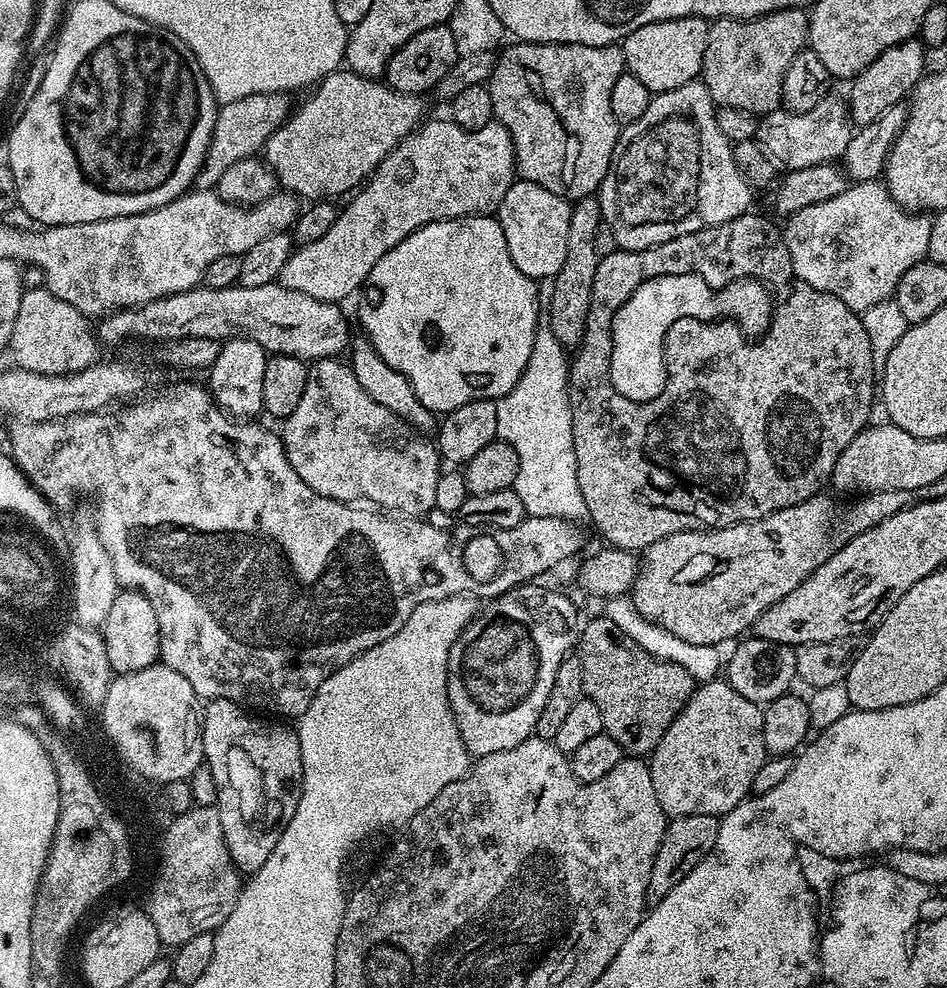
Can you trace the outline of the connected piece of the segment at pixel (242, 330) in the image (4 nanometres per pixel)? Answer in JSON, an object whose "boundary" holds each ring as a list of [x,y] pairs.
{"boundary":[[[278,282],[241,288],[206,288],[197,286],[173,296],[163,296],[138,308],[122,308],[99,321],[101,345],[116,344],[127,336],[145,336],[155,342],[206,338],[225,341],[237,334],[263,346],[265,352],[278,356],[297,356],[311,362],[336,358],[349,347],[348,320],[339,303],[322,302],[310,294],[283,288]]]}

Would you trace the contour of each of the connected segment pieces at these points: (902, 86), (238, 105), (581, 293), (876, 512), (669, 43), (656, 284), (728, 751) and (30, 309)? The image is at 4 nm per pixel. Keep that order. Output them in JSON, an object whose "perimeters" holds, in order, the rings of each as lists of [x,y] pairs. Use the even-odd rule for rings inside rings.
{"perimeters":[[[[909,38],[903,40],[900,44],[890,46],[866,66],[851,81],[846,103],[848,105],[848,114],[853,125],[869,124],[877,120],[890,106],[907,101],[910,93],[916,84],[920,81],[921,76],[925,75],[924,68],[925,45],[919,39]]],[[[287,93],[254,94],[221,105],[217,109],[214,130],[203,166],[197,172],[197,187],[202,190],[213,189],[230,165],[259,153],[270,134],[287,120],[292,109],[288,100],[290,98]]],[[[595,195],[584,196],[572,204],[570,231],[566,233],[566,262],[562,262],[562,270],[551,281],[552,297],[546,300],[546,322],[554,330],[554,338],[568,350],[579,349],[584,339],[584,323],[588,320],[594,290],[594,270],[598,270],[601,257],[594,250],[594,230],[601,222],[600,201]]],[[[882,490],[861,495],[847,508],[825,494],[817,494],[806,502],[786,506],[769,516],[757,520],[746,519],[740,524],[725,528],[713,528],[702,532],[679,532],[670,534],[664,540],[654,542],[641,555],[636,583],[630,592],[631,603],[636,605],[640,615],[647,620],[657,621],[670,634],[691,644],[720,646],[723,640],[735,641],[755,625],[758,617],[774,602],[786,598],[822,562],[826,562],[846,542],[858,534],[866,534],[878,522],[894,518],[902,509],[913,503],[913,493],[906,490]]],[[[679,16],[634,30],[622,41],[626,71],[634,74],[653,94],[693,83],[702,73],[709,27],[709,21],[703,16]]],[[[696,274],[652,277],[615,312],[610,337],[611,362],[608,376],[614,383],[614,388],[626,398],[650,401],[665,388],[668,379],[666,334],[671,333],[677,321],[694,319],[715,322],[729,319],[737,323],[745,335],[756,338],[767,331],[773,307],[769,289],[754,278],[734,280],[714,289]]],[[[717,678],[705,680],[693,691],[686,706],[670,722],[666,734],[658,742],[658,746],[650,754],[650,778],[654,782],[654,794],[658,794],[658,802],[662,802],[662,810],[669,818],[689,816],[690,814],[706,814],[707,816],[724,817],[734,806],[747,800],[754,777],[762,770],[769,757],[764,745],[764,708],[750,702],[728,685],[727,679]]],[[[27,287],[21,296],[8,345],[15,358],[15,365],[30,373],[47,376],[67,376],[81,372],[98,358],[98,340],[89,324],[91,323],[84,313],[58,298],[47,287]]]]}

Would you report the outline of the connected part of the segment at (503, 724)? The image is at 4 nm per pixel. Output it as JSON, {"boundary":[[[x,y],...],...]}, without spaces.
{"boundary":[[[536,582],[521,584],[489,599],[485,603],[488,605],[485,608],[483,605],[479,615],[452,643],[448,655],[448,701],[458,734],[462,734],[462,742],[473,757],[510,750],[510,746],[518,746],[518,742],[535,733],[538,714],[542,714],[542,706],[550,698],[550,686],[554,686],[554,674],[558,674],[558,666],[577,643],[574,628],[572,632],[575,606],[562,593],[538,585]]]}

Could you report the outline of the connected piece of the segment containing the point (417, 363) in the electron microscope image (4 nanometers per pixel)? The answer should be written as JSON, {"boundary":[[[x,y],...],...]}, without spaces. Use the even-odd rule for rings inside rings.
{"boundary":[[[485,214],[483,216],[459,216],[453,220],[439,220],[430,222],[414,234],[410,234],[398,246],[378,262],[364,281],[364,287],[359,293],[360,300],[360,324],[363,335],[367,336],[374,350],[387,364],[394,366],[414,386],[414,394],[418,394],[418,402],[426,406],[434,414],[447,414],[458,410],[458,406],[466,406],[466,402],[475,400],[499,400],[501,396],[510,394],[522,374],[526,370],[526,362],[530,358],[530,350],[534,346],[536,329],[542,320],[542,296],[537,281],[531,280],[518,266],[514,266],[514,258],[510,258],[510,250],[506,250],[506,234],[502,234],[502,226],[495,215]]]}

